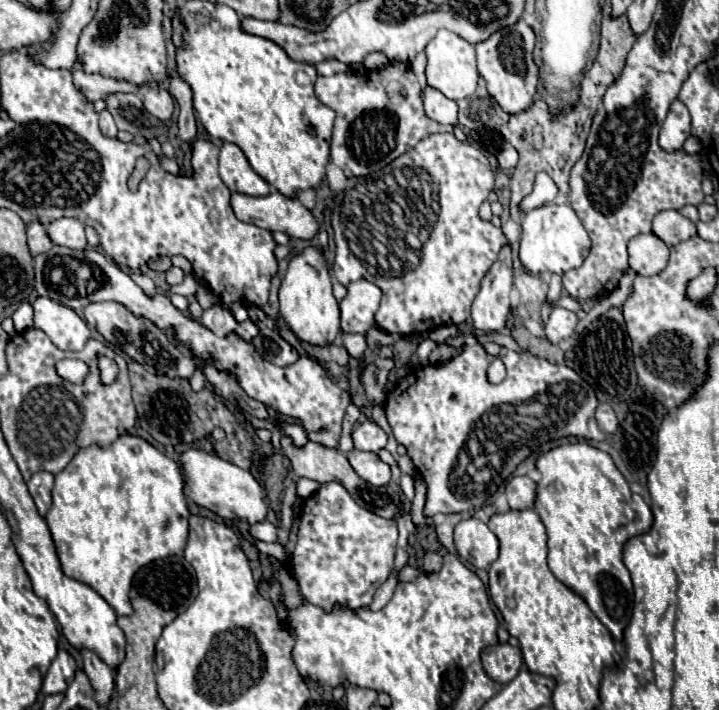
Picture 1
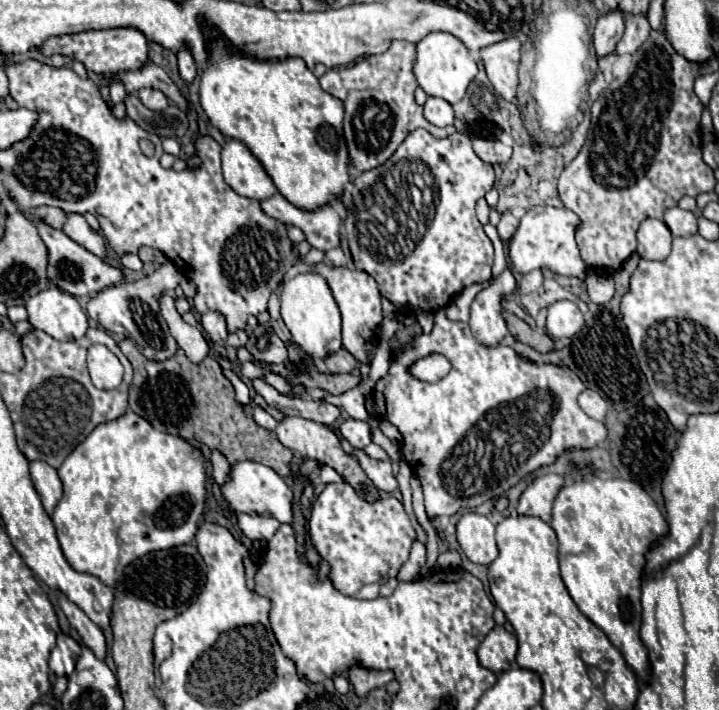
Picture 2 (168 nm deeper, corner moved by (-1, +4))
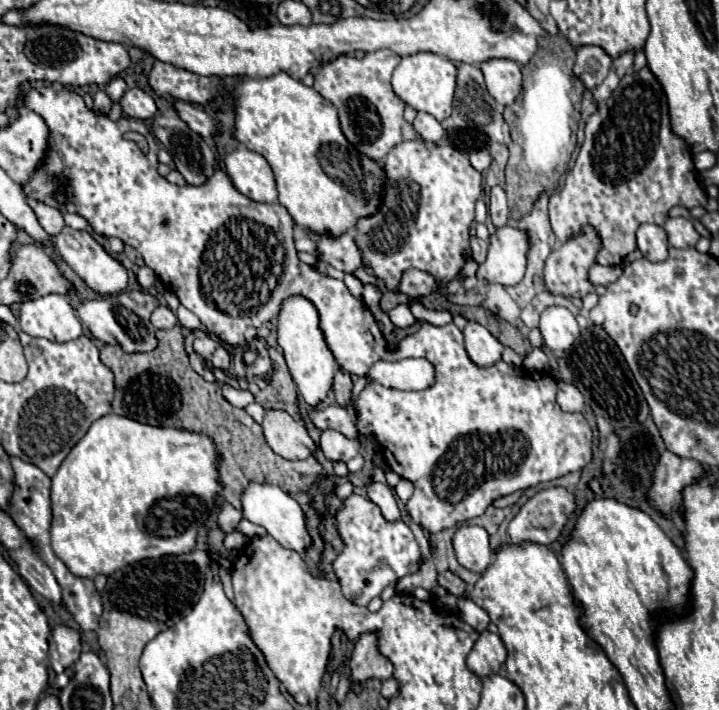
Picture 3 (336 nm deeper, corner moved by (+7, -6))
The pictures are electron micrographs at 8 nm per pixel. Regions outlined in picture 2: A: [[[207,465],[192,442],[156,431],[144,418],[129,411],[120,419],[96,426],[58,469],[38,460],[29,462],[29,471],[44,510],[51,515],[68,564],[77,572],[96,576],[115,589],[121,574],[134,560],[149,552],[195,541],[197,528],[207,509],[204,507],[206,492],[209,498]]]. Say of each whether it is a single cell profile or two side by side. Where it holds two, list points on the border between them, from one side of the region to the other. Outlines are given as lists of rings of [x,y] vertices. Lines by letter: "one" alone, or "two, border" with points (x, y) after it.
A: two, border (57, 469), (57, 475), (62, 484), (62, 494), (53, 508), (52, 514)

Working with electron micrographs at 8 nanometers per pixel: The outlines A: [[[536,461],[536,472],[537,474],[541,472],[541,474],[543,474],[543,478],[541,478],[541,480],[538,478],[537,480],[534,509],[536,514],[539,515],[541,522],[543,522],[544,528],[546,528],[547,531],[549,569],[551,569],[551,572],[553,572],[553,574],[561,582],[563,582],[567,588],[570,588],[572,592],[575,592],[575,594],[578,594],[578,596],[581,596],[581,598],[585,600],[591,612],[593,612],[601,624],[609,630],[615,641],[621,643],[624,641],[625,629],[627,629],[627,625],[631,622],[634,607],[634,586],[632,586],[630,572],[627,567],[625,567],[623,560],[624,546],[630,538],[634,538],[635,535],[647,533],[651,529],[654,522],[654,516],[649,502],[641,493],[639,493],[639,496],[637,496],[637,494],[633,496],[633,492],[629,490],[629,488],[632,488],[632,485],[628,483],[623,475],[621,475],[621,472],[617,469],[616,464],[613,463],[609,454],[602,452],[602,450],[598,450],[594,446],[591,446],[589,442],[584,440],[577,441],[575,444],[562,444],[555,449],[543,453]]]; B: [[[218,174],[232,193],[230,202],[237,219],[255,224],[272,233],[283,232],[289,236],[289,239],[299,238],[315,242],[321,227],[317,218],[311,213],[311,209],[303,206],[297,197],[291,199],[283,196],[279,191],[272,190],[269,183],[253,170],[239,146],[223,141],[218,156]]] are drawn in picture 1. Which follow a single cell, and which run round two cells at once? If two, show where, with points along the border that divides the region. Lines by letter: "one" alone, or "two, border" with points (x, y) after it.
A: one
B: two, border (271, 189), (266, 195), (232, 193)

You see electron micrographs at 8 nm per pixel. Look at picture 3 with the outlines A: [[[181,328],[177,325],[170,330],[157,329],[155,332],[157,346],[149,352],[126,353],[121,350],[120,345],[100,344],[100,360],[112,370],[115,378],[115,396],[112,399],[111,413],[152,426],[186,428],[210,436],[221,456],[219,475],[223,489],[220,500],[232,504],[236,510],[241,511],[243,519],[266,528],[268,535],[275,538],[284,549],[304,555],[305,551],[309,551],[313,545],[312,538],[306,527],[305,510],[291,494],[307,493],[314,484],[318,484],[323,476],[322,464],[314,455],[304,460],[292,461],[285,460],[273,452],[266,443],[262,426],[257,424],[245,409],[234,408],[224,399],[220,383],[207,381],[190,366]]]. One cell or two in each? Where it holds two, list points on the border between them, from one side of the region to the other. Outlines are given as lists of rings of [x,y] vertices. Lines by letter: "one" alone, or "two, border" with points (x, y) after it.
A: two, border (290, 495), (275, 484), (252, 481), (243, 490), (241, 495), (241, 511)

